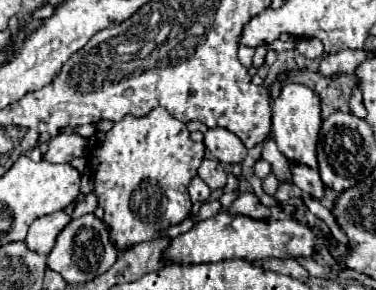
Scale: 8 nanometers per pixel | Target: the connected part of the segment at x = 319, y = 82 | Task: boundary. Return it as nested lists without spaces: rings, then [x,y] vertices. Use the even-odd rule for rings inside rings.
[[[296,71],[288,79],[278,79],[272,87],[272,99],[278,97],[280,87],[284,83],[302,83],[310,89],[314,89],[322,99],[322,119],[326,119],[334,111],[350,111],[348,97],[352,93],[352,87],[356,85],[356,75],[338,75],[338,77],[322,77],[314,71]]]

